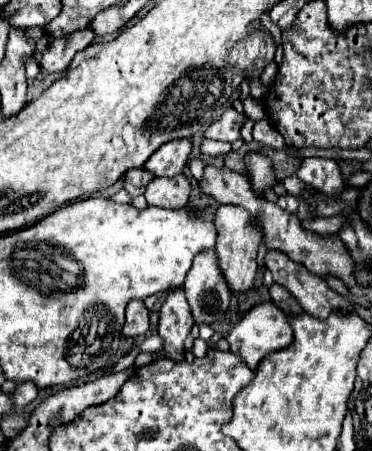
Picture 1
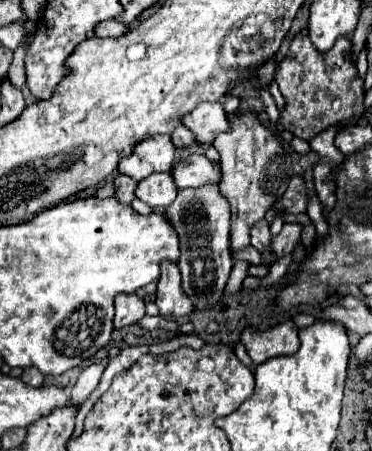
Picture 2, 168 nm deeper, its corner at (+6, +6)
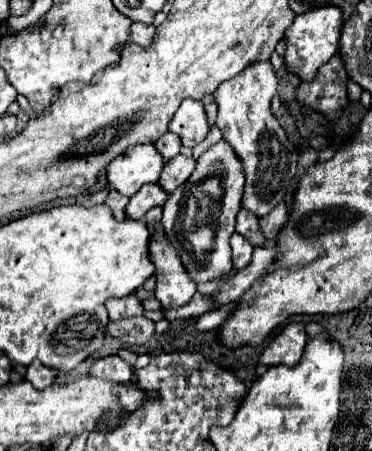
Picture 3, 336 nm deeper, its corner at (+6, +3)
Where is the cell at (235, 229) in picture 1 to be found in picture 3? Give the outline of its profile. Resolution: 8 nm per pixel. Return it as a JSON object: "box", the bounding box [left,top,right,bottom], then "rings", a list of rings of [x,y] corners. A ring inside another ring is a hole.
{"box":[216,61,298,217],"rings":[[[270,61],[254,63],[238,73],[234,79],[228,79],[218,85],[216,89],[216,105],[218,105],[218,119],[216,125],[220,127],[224,141],[230,143],[238,159],[242,161],[246,185],[242,207],[262,217],[270,213],[280,201],[284,201],[294,177],[296,177],[296,161],[298,149],[288,141],[284,129],[278,125],[270,111],[270,101],[276,95],[276,75],[272,71]]]}

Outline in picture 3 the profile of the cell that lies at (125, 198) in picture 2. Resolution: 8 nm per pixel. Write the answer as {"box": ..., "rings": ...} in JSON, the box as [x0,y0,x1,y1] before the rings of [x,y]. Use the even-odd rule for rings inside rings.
{"box":[106,189,130,221],"rings":[[[110,189],[106,205],[112,209],[112,213],[114,213],[114,217],[118,221],[124,221],[126,219],[126,205],[128,205],[128,201],[130,201],[128,197],[124,197],[122,193],[118,193],[116,189]]]}

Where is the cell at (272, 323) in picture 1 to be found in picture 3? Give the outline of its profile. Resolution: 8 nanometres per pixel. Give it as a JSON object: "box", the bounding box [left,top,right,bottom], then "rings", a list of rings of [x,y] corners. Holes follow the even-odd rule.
{"box":[258,323,308,367],"rings":[[[288,323],[272,341],[270,345],[264,349],[264,353],[260,355],[258,363],[260,365],[286,365],[286,367],[294,367],[304,351],[304,343],[306,343],[308,335],[304,331],[302,323]]]}

